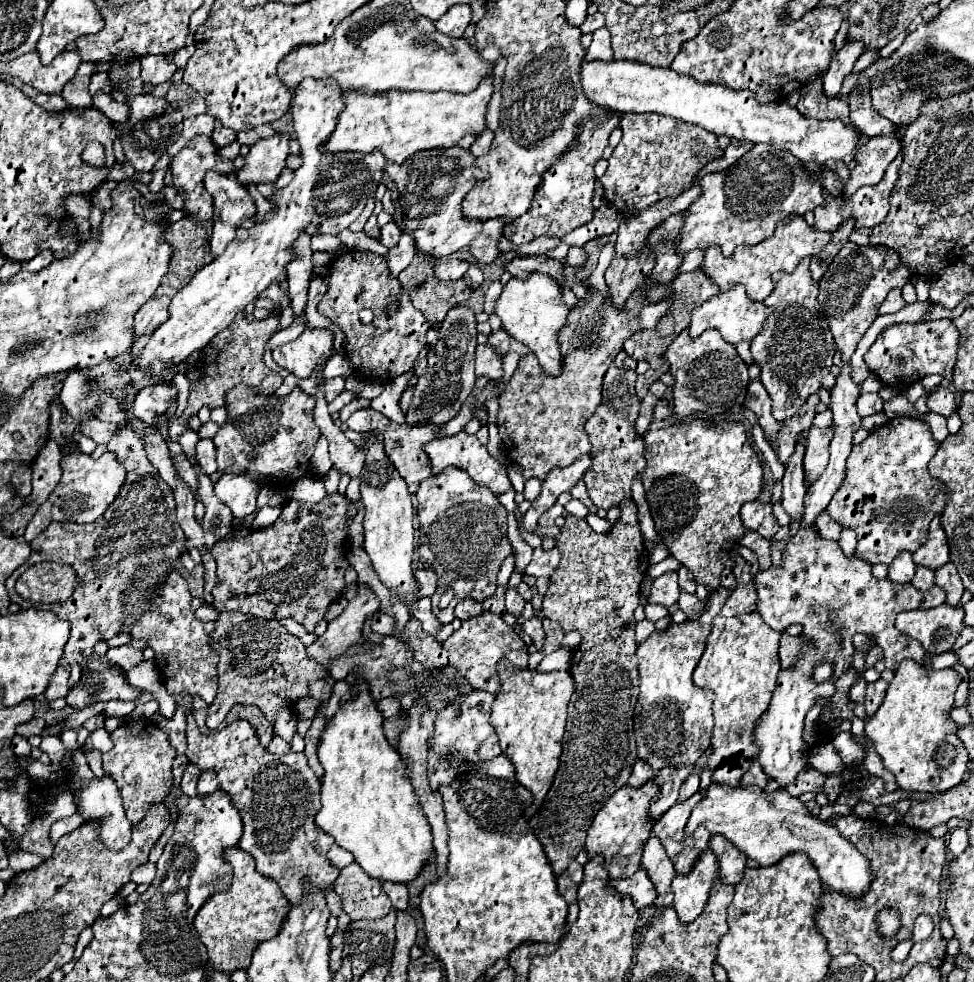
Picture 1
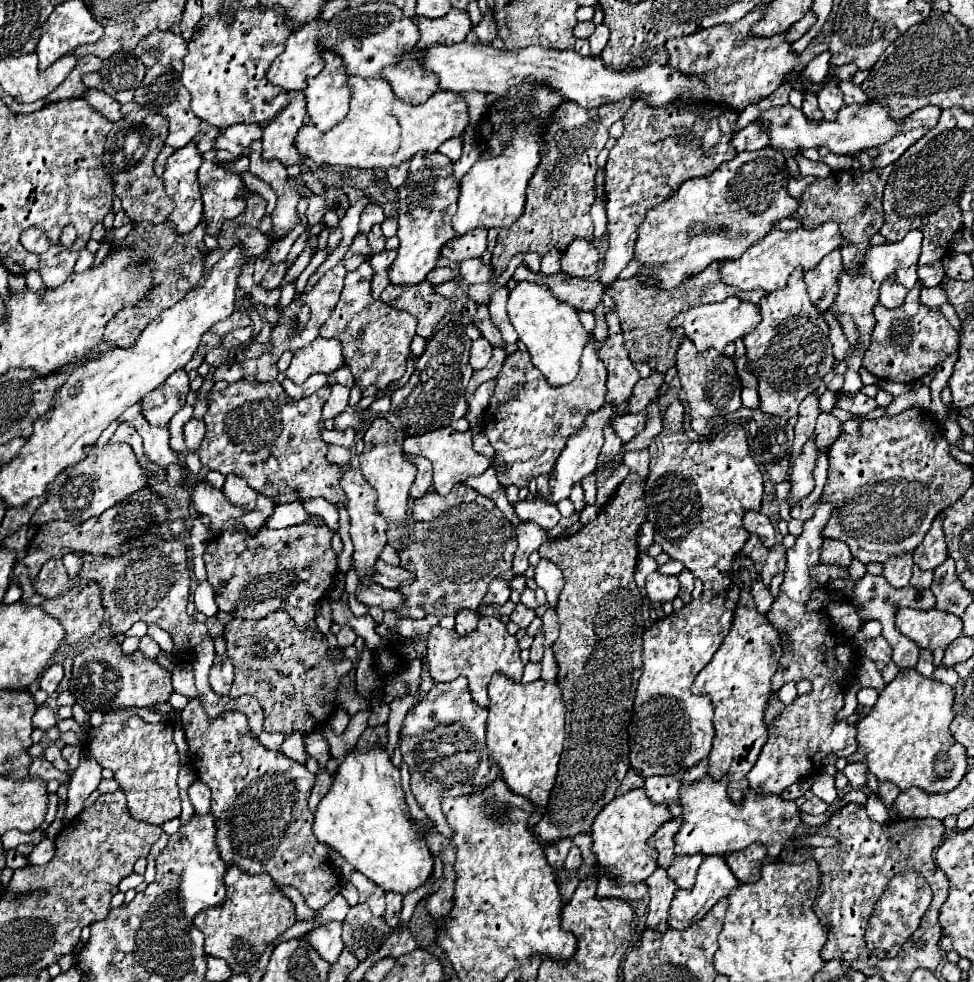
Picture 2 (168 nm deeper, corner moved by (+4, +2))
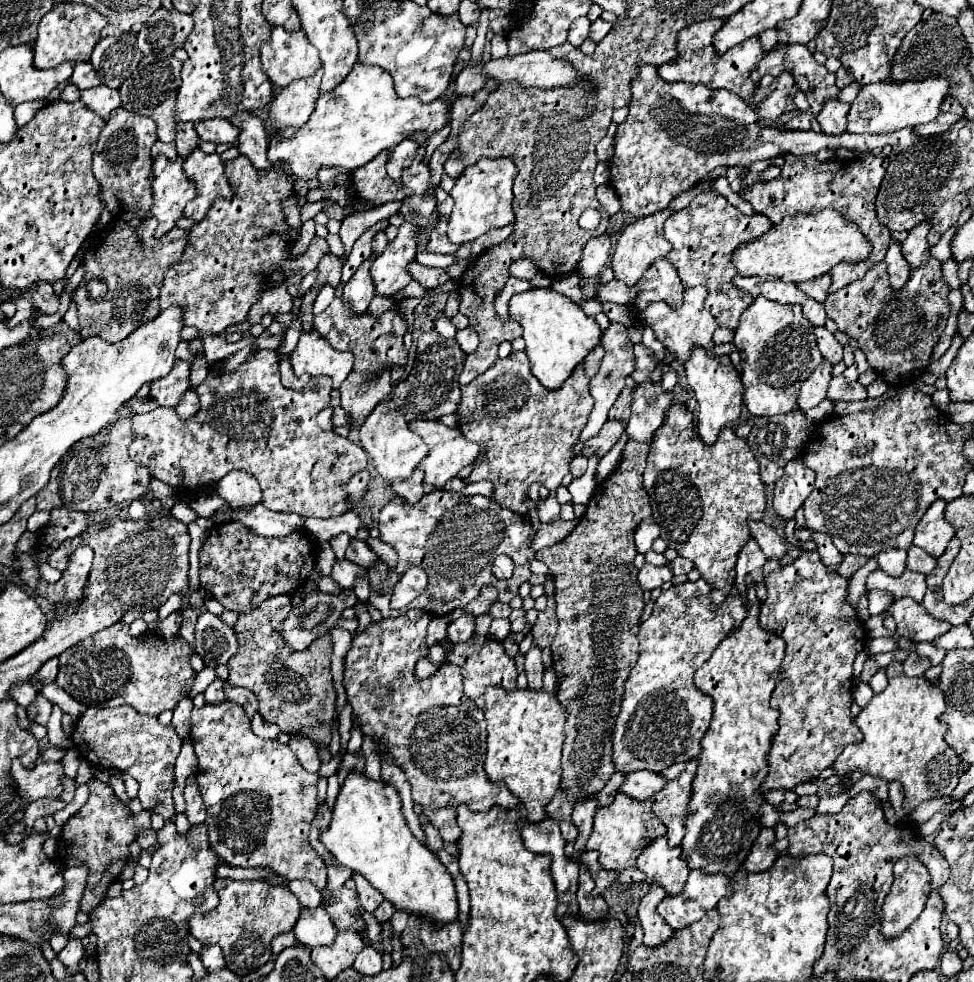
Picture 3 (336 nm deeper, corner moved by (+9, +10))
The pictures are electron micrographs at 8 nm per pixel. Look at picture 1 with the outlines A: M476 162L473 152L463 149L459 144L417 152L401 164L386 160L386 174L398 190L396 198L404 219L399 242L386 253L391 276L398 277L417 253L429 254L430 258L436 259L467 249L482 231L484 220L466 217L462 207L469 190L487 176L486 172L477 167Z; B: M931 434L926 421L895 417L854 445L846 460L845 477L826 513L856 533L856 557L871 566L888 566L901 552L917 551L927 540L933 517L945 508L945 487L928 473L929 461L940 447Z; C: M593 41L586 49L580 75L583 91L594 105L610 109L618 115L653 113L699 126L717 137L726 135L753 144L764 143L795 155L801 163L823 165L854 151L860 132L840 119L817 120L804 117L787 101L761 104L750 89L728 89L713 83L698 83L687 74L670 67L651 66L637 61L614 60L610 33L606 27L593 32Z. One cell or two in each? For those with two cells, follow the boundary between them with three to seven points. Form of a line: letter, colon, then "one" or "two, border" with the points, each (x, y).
A: two, border (403, 229), (412, 236), (413, 245), (417, 252)
B: one
C: two, border (583, 60), (603, 60), (606, 62), (613, 60)

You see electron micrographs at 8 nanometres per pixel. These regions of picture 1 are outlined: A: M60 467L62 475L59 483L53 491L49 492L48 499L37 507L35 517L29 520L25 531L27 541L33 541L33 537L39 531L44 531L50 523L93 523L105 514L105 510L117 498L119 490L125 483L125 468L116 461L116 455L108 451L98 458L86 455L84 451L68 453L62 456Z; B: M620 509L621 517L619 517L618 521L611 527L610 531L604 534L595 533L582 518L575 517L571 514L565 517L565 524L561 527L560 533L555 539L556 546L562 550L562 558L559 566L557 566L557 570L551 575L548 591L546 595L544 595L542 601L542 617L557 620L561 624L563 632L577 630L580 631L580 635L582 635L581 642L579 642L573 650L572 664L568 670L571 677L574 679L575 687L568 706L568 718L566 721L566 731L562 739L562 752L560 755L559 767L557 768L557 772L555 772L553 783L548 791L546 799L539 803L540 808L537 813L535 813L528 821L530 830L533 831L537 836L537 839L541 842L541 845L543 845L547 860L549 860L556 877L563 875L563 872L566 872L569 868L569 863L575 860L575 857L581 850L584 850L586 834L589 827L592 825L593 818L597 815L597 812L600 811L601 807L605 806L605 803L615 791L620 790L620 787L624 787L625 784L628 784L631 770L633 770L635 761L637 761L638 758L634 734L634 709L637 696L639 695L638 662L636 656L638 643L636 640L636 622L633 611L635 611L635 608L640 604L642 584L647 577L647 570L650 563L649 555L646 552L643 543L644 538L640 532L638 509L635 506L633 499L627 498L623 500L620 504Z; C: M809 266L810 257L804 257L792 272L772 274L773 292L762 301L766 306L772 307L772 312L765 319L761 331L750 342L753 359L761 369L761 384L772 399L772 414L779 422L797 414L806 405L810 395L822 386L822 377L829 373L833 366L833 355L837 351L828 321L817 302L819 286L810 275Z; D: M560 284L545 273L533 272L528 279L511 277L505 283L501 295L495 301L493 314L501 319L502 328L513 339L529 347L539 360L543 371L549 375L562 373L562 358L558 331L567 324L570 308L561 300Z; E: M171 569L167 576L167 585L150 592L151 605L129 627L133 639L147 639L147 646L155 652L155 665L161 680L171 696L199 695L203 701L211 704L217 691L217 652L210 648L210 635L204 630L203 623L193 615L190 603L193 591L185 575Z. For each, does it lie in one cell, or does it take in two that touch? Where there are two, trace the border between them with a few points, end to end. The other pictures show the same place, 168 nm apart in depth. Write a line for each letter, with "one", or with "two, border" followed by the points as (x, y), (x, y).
A: one
B: one
C: one
D: one
E: one

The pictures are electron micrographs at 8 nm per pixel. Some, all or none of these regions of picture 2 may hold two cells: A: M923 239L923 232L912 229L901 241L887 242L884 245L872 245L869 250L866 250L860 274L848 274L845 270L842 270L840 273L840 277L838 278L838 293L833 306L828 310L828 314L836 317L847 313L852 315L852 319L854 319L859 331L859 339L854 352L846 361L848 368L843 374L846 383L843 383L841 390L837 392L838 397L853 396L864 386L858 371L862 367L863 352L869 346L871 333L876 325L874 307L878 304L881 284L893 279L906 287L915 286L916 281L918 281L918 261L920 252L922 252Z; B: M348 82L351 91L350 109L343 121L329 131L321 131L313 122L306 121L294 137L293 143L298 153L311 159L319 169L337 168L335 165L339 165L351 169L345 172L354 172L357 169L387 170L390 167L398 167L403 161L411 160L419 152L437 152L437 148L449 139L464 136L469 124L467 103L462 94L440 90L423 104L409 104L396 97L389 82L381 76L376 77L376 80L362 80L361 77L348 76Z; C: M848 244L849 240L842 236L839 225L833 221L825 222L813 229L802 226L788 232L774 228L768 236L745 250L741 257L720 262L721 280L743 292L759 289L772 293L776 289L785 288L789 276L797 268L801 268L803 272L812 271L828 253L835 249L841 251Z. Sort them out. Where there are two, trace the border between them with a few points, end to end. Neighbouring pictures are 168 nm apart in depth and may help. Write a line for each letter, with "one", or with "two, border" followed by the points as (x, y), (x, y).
A: one
B: one
C: one

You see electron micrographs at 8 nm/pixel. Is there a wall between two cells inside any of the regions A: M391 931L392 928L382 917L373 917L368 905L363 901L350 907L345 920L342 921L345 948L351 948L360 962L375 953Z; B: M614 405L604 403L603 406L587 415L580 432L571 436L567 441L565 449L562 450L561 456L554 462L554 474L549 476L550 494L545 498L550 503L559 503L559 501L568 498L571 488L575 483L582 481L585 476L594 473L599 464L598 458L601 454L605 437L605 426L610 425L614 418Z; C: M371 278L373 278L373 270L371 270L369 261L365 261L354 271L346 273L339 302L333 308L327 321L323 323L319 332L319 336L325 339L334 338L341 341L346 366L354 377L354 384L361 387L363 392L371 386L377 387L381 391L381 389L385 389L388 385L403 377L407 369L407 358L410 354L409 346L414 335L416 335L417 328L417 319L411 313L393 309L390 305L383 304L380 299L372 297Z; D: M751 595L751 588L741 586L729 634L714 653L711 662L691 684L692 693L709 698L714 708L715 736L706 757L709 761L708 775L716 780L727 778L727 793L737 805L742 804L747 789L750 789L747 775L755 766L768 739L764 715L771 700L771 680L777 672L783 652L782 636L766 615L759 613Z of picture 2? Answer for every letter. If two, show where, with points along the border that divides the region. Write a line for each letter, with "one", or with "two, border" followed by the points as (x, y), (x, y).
A: one
B: one
C: one
D: one

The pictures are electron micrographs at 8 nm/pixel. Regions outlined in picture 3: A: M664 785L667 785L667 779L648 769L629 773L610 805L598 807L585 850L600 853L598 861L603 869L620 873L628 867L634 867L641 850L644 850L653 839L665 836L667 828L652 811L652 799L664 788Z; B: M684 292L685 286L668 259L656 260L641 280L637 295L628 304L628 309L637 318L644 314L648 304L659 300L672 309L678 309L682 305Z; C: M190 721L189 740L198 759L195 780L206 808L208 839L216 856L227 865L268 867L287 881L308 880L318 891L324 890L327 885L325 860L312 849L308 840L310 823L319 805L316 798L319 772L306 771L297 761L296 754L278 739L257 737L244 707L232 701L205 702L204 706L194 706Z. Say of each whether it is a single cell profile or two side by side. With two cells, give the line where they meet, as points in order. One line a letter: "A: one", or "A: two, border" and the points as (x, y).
A: two, border (619, 791), (623, 791), (640, 800), (651, 799)
B: one
C: one

